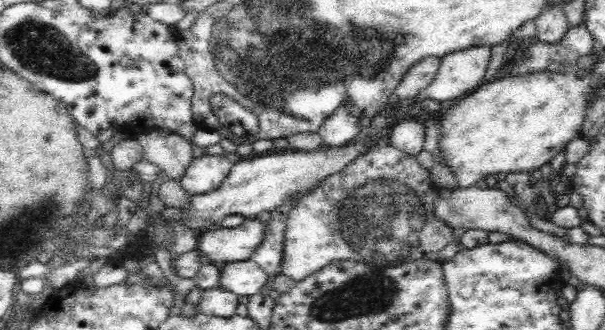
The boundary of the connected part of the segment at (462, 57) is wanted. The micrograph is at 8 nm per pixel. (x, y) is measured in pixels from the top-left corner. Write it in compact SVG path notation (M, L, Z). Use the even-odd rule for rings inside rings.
M478 45L443 56L434 80L419 92L418 98L444 102L460 99L477 89L490 64L491 48Z

